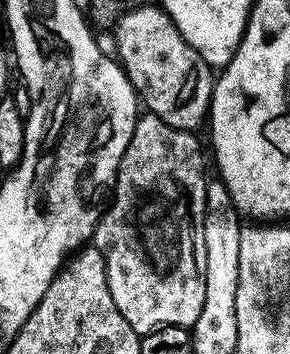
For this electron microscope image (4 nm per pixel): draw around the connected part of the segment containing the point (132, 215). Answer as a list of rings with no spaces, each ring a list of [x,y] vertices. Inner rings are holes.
[[[143,112],[138,122],[134,124],[132,139],[128,139],[128,147],[120,159],[118,178],[112,186],[112,200],[103,212],[102,220],[94,228],[92,245],[106,256],[106,282],[112,291],[112,301],[128,319],[128,327],[140,335],[152,332],[154,329],[163,329],[166,325],[180,325],[193,327],[196,319],[200,319],[200,311],[204,307],[206,298],[206,248],[204,247],[204,227],[206,226],[206,183],[208,174],[202,170],[202,149],[198,146],[197,136],[194,133],[185,133],[182,129],[164,123],[155,113]]]

